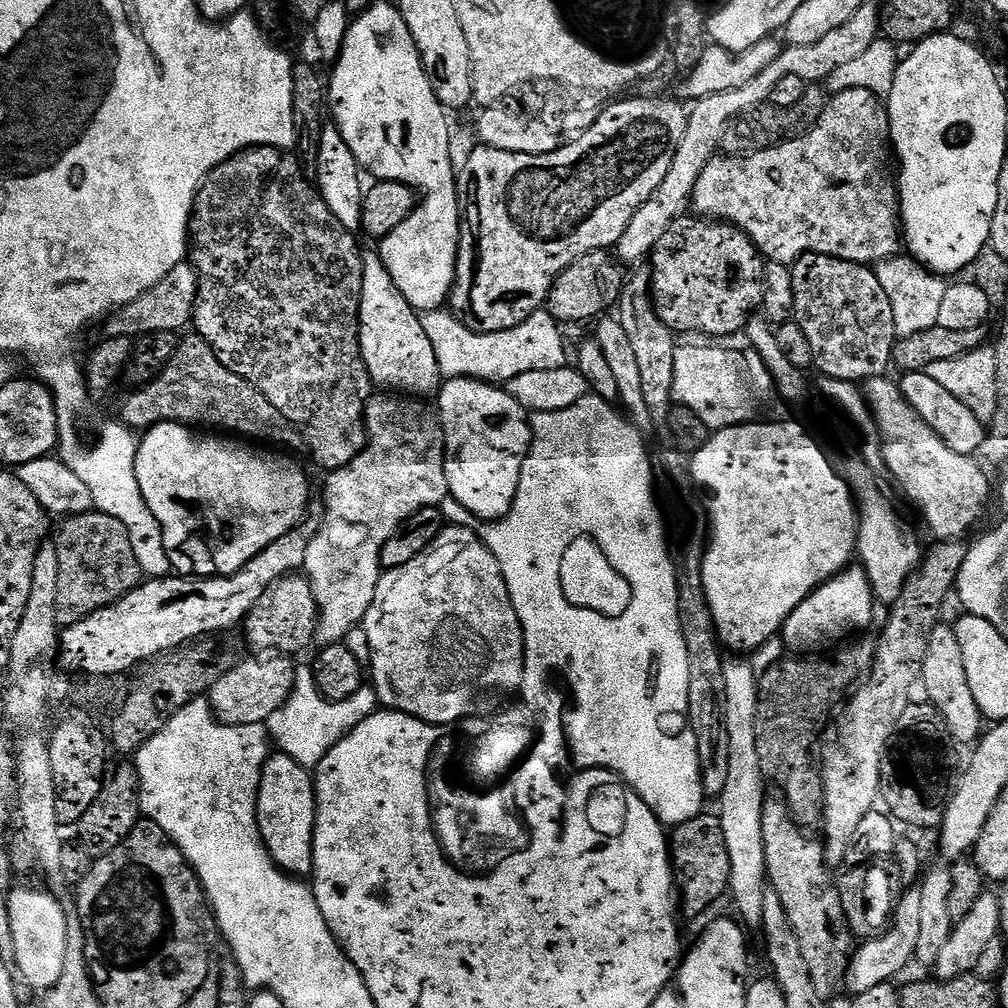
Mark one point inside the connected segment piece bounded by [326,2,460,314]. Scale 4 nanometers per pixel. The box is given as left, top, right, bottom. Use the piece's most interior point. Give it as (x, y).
(380, 98)

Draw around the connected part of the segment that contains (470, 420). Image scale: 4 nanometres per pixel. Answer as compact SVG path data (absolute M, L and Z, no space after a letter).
M466 377L445 379L439 400L448 494L462 502L477 521L501 520L512 511L522 462L528 457L528 447L534 439L529 413L503 387Z

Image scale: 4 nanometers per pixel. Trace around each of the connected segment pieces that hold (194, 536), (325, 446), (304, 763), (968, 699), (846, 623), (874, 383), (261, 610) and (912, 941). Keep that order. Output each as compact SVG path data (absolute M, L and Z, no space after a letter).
M155 424L153 428L143 433L136 450L136 473L138 474L138 486L142 490L142 498L146 498L146 506L158 518L158 526L162 530L162 538L166 542L166 554L170 558L173 569L184 578L215 578L217 576L232 576L246 562L253 560L262 550L270 546L270 542L282 538L292 528L295 528L304 519L308 508L308 480L304 472L292 460L284 456L271 456L268 452L255 452L247 443L236 438L225 438L220 434L204 434L199 436L199 431L193 430L186 424Z
M261 146L258 148L246 148L242 152L235 152L226 162L222 162L215 170L204 180L203 184L196 192L196 201L192 207L192 220L188 223L188 234L190 237L190 263L194 271L199 276L199 284L197 286L196 305L192 312L191 323L196 326L194 328L195 335L200 336L214 350L214 354L218 358L218 362L222 362L222 366L226 366L226 370L230 370L234 374L238 374L238 378L242 378L246 382L250 382L250 386L254 386L262 394L266 394L266 402L270 402L270 406L274 406L274 410L278 410L278 414L282 414L282 418L286 418L286 422L290 422L296 427L296 431L300 433L300 439L306 445L308 444L308 452L312 455L312 460L318 467L324 468L325 473L336 472L342 466L346 466L350 462L354 462L354 458L358 458L358 454L368 445L368 428L364 424L364 411L368 405L368 399L374 394L374 385L366 362L362 358L362 350L360 349L360 299L362 298L362 270L364 269L364 257L362 248L356 245L357 237L350 230L346 230L346 226L342 226L342 222L338 222L338 218L334 218L334 214L330 214L330 206L326 206L326 202L321 198L320 193L313 181L304 174L304 167L300 165L299 159L291 151L283 148L270 148Z
M300 666L296 669L290 696L281 708L270 714L266 727L271 743L279 751L294 758L298 766L315 770L322 758L326 758L326 754L330 754L330 750L334 750L334 746L338 746L338 742L342 742L342 738L350 734L358 722L372 715L377 708L376 689L371 686L360 688L358 694L350 694L350 698L345 700L327 700L314 682L311 667Z
M937 623L928 636L920 684L925 694L928 695L927 703L934 709L935 715L944 721L947 735L951 739L953 736L954 739L972 746L982 736L980 707L978 702L974 702L974 693L970 691L970 681L966 679L966 665L962 662L962 646L958 646L956 629L951 623L944 623Z
M849 566L831 580L815 588L790 614L784 623L782 639L785 649L796 654L812 654L819 644L828 644L831 640L840 640L859 628L864 628L872 620L874 597L868 576L863 567Z
M887 375L876 376L862 388L872 419L876 422L884 468L892 471L904 487L905 494L920 507L937 541L963 541L964 535L983 518L988 499L991 496L993 499L993 485L992 488L988 485L989 473L971 455L946 446L940 435L910 406L899 383L888 379Z
M293 574L282 577L277 584L268 589L267 594L254 605L242 625L242 633L253 644L257 653L278 652L297 654L316 634L316 599L307 576Z
M919 890L905 891L894 908L894 919L888 929L876 940L863 941L853 951L848 970L842 977L843 987L855 994L874 990L874 986L895 981L895 976L909 963L913 963L918 946L918 934L922 931L922 894Z

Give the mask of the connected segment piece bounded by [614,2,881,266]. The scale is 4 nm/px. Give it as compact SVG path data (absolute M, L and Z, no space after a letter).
M869 2L862 6L862 10L858 10L858 14L854 14L854 18L850 18L850 22L838 26L838 30L826 34L826 38L821 38L819 42L810 42L810 46L788 44L781 47L778 58L774 58L774 62L770 62L770 66L766 66L766 70L762 70L762 74L758 74L754 82L746 82L746 86L738 86L738 90L722 90L722 94L710 94L695 101L688 112L686 130L678 142L678 150L674 150L674 162L670 162L670 170L666 170L666 178L662 178L662 186L658 186L658 190L654 190L654 194L650 194L648 201L636 211L634 218L630 218L626 234L622 234L622 238L616 243L615 255L625 265L630 264L628 266L639 265L651 257L652 249L656 247L662 234L666 234L672 221L677 220L689 207L698 174L702 174L705 166L717 155L724 128L735 116L756 108L759 104L769 103L774 94L774 86L778 86L782 78L793 76L808 86L826 82L834 74L834 70L861 57L880 35L880 4Z

